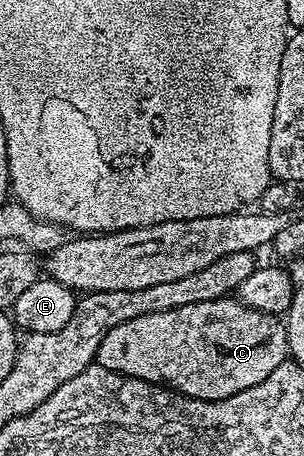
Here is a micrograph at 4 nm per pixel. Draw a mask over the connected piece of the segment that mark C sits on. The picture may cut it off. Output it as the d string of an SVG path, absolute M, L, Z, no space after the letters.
M237 298L192 302L190 306L176 306L174 310L160 310L156 314L140 314L140 318L120 322L120 326L112 326L112 330L108 330L108 334L104 334L96 357L96 363L104 366L104 370L119 372L121 376L140 378L150 384L161 384L183 396L190 396L194 400L223 400L232 394L240 394L240 390L248 390L248 386L256 386L256 382L264 382L264 378L268 378L268 374L272 374L272 370L276 370L276 366L287 363L287 360L285 323L275 313L261 312L250 308Z

